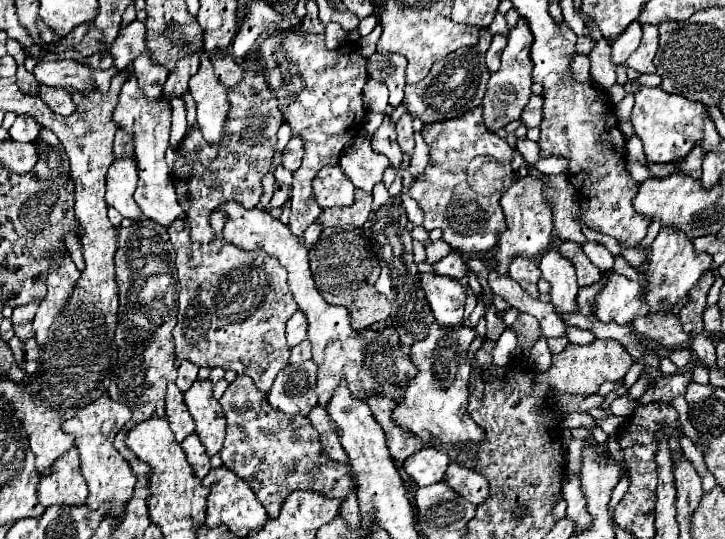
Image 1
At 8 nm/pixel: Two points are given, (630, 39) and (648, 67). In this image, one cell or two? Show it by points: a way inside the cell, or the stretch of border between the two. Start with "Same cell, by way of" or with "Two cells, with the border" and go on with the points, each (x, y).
Two cells, with the border (625, 64), (628, 57), (640, 46), (643, 35), (642, 26)

